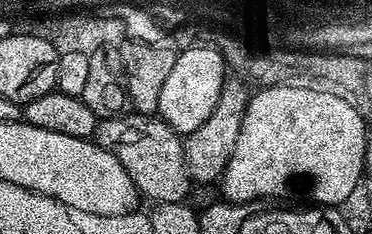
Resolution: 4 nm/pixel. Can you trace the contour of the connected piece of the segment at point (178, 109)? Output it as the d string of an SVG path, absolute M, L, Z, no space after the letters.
M184 49L177 53L172 70L161 87L157 115L172 130L187 134L203 125L216 107L222 84L228 79L225 60L216 50Z

